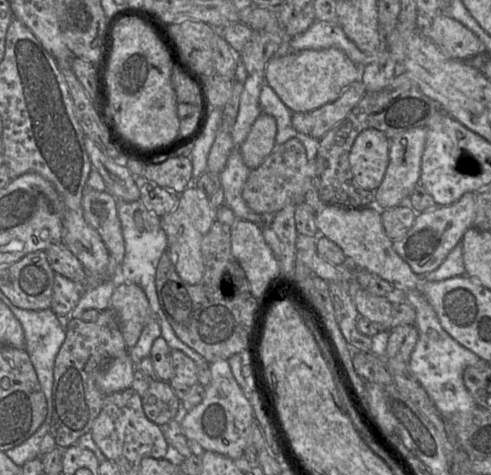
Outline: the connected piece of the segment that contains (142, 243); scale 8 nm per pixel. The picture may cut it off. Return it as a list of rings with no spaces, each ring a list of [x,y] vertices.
[[[140,200],[134,202],[118,201],[117,210],[125,241],[125,256],[118,269],[119,278],[123,281],[135,283],[144,290],[151,310],[155,315],[153,320],[157,320],[160,324],[161,336],[166,340],[170,349],[180,350],[196,364],[201,364],[206,360],[177,337],[159,304],[155,275],[159,260],[168,247],[167,237],[160,223],[161,217],[149,211]]]

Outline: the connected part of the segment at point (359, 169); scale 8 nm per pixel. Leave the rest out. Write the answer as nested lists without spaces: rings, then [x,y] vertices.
[[[365,129],[355,139],[349,154],[357,183],[375,191],[382,183],[389,164],[389,138],[376,129]]]

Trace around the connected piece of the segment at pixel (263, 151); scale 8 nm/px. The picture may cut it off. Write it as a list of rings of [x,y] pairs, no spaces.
[[[261,113],[253,123],[249,134],[240,147],[245,165],[254,170],[276,147],[277,122],[268,114]]]

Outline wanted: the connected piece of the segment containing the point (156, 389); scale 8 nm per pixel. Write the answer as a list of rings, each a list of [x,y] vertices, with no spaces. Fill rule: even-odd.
[[[160,379],[150,383],[147,392],[142,396],[145,415],[159,426],[174,419],[180,405],[181,400],[176,396],[170,384]]]

